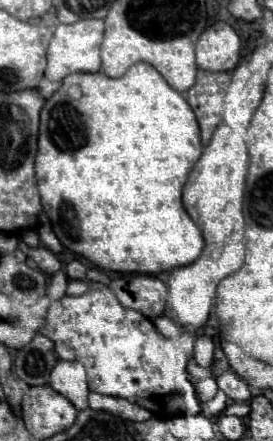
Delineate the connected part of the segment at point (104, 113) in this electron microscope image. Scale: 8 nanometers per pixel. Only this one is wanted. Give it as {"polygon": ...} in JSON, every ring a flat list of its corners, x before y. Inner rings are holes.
{"polygon":[[138,62,120,78,108,78,102,72,66,76,66,80,62,82,62,88,56,90,54,96,44,100,38,148,40,150,38,150,38,158,36,158,36,180,38,180,40,194,42,194,44,212,50,218,52,232,58,236,58,240,68,250,85,258,101,270,118,273,156,274,156,272,174,270,178,266,186,266,186,264,192,264,194,260,198,260,198,256,202,254,202,248,204,248,206,242,204,242,202,230,198,228,198,224,190,218,190,214,184,208,182,190,184,190,186,178,188,178,194,162,202,154,200,128,198,128,198,122,196,122,196,116,194,116,192,108,188,106,188,91,178,92,178,90,174,90,154,66,150,66,146,62],[72,86,78,86,80,92,82,92,80,98,76,98,76,100,70,96]]}

